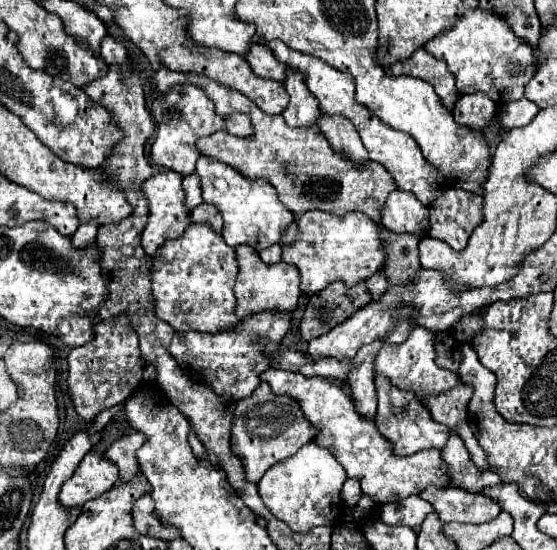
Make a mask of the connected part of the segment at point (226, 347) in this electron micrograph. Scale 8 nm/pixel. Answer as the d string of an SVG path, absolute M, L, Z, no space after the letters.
M262 314L262 318L242 318L242 326L246 326L246 330L242 332L234 330L234 334L202 334L202 332L178 334L176 332L168 346L168 352L190 378L202 382L204 386L212 388L220 396L242 400L250 396L254 388L260 384L258 374L270 368L266 358L262 358L262 350L258 350L258 346L250 342L254 330L258 330L258 334L270 336L272 342L280 342L290 328L290 318L270 318L270 314Z

